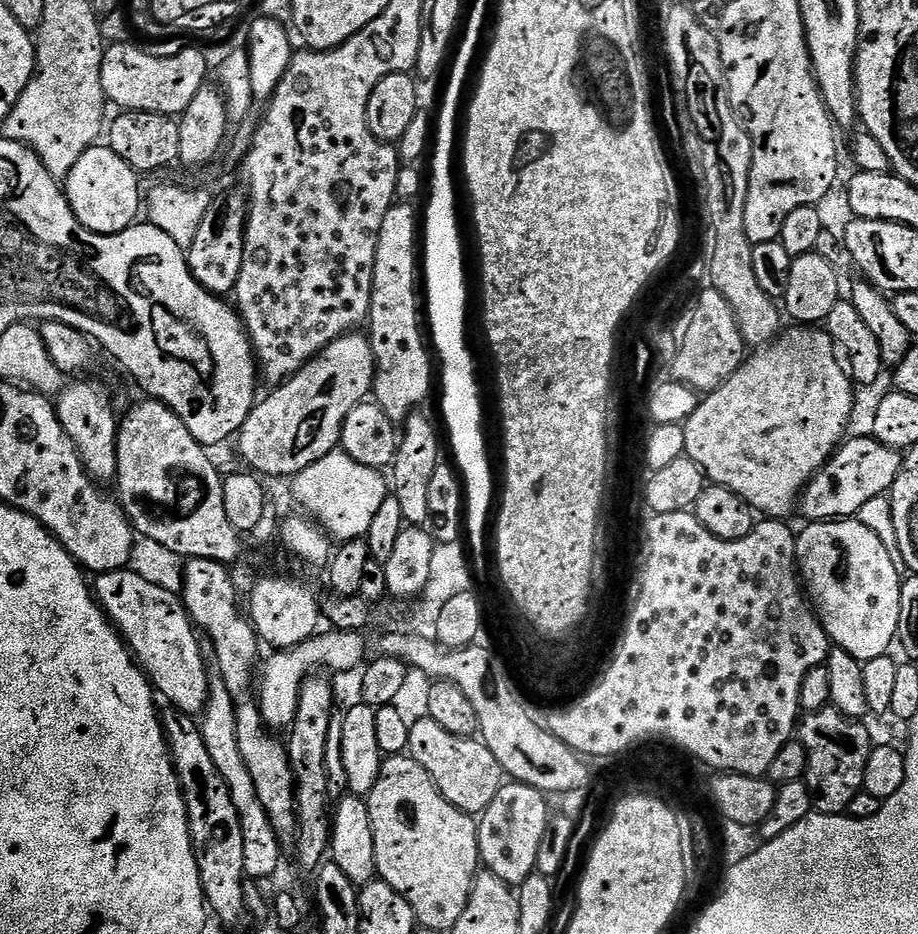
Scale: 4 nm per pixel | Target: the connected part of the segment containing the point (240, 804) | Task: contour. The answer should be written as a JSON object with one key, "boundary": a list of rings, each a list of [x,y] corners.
{"boundary":[[[219,676],[209,679],[207,705],[202,713],[200,727],[206,750],[209,751],[214,766],[217,767],[230,790],[235,809],[238,810],[239,820],[242,822],[243,845],[245,847],[244,873],[249,879],[258,882],[263,881],[262,878],[271,879],[282,862],[282,858],[280,858],[281,841],[273,829],[268,812],[258,801],[253,780],[242,760],[237,742],[235,704],[232,695],[226,688],[225,680]]]}

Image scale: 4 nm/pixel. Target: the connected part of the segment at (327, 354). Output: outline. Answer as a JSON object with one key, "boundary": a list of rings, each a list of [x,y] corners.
{"boundary":[[[360,334],[339,336],[337,340],[330,342],[289,380],[273,387],[272,393],[265,400],[263,397],[253,408],[238,433],[240,456],[249,464],[247,467],[253,473],[264,478],[267,476],[292,478],[338,448],[342,426],[350,410],[354,410],[354,406],[369,399],[372,382],[376,378],[376,359],[372,353],[372,341],[367,335],[356,335]]]}

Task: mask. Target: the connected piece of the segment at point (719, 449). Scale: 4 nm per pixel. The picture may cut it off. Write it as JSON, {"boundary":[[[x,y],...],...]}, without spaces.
{"boundary":[[[816,326],[791,327],[785,327],[776,339],[769,340],[767,344],[757,347],[753,351],[756,353],[753,356],[751,353],[741,364],[739,370],[721,388],[715,388],[701,399],[700,404],[694,410],[694,414],[684,425],[684,433],[686,434],[684,451],[691,460],[698,462],[698,466],[703,470],[705,477],[713,484],[721,484],[730,490],[734,490],[734,494],[738,494],[757,513],[764,512],[760,514],[768,518],[788,518],[788,515],[794,512],[812,475],[823,464],[827,464],[831,460],[833,452],[840,447],[845,439],[846,433],[844,431],[847,430],[848,423],[852,420],[852,407],[856,404],[856,396],[852,393],[854,385],[851,378],[842,370],[842,366],[838,366],[838,358],[834,354],[834,346],[827,331]]]}

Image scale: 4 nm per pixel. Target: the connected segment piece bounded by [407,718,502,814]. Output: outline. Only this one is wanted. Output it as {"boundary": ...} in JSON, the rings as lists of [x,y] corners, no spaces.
{"boundary":[[[431,718],[415,722],[410,727],[407,755],[411,756],[426,774],[436,783],[436,789],[442,793],[456,808],[469,814],[482,813],[490,802],[494,802],[494,794],[498,794],[502,783],[500,764],[490,754],[483,742],[477,743],[476,756],[466,749],[460,748],[461,741],[450,735],[438,722]]]}

